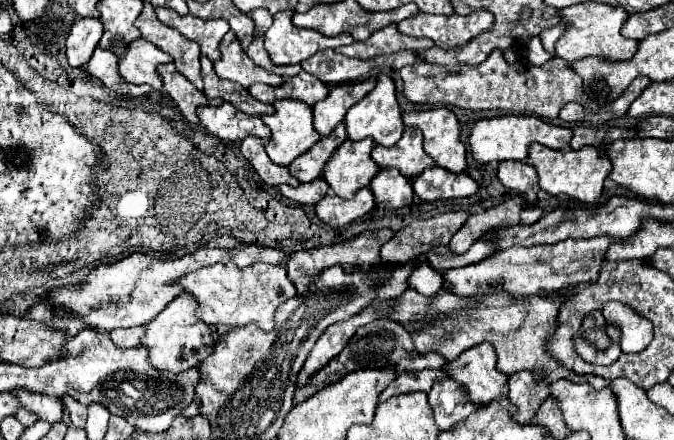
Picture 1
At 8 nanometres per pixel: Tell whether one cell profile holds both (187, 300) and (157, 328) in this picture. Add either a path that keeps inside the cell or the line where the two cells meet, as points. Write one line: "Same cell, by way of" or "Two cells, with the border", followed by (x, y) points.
Same cell, by way of (174, 317)

